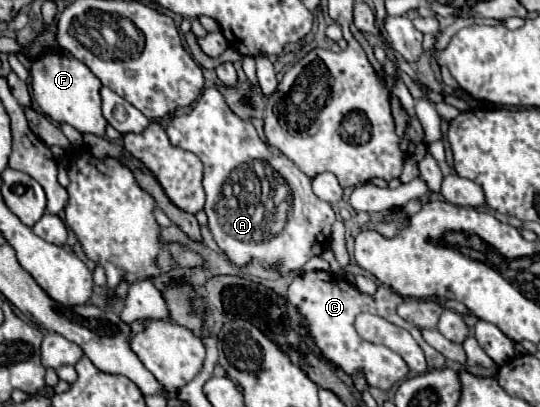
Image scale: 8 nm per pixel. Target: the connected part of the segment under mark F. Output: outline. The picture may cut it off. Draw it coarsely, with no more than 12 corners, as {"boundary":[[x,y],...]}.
{"boundary":[[65,52],[32,62],[45,116],[105,136],[101,82]]}

